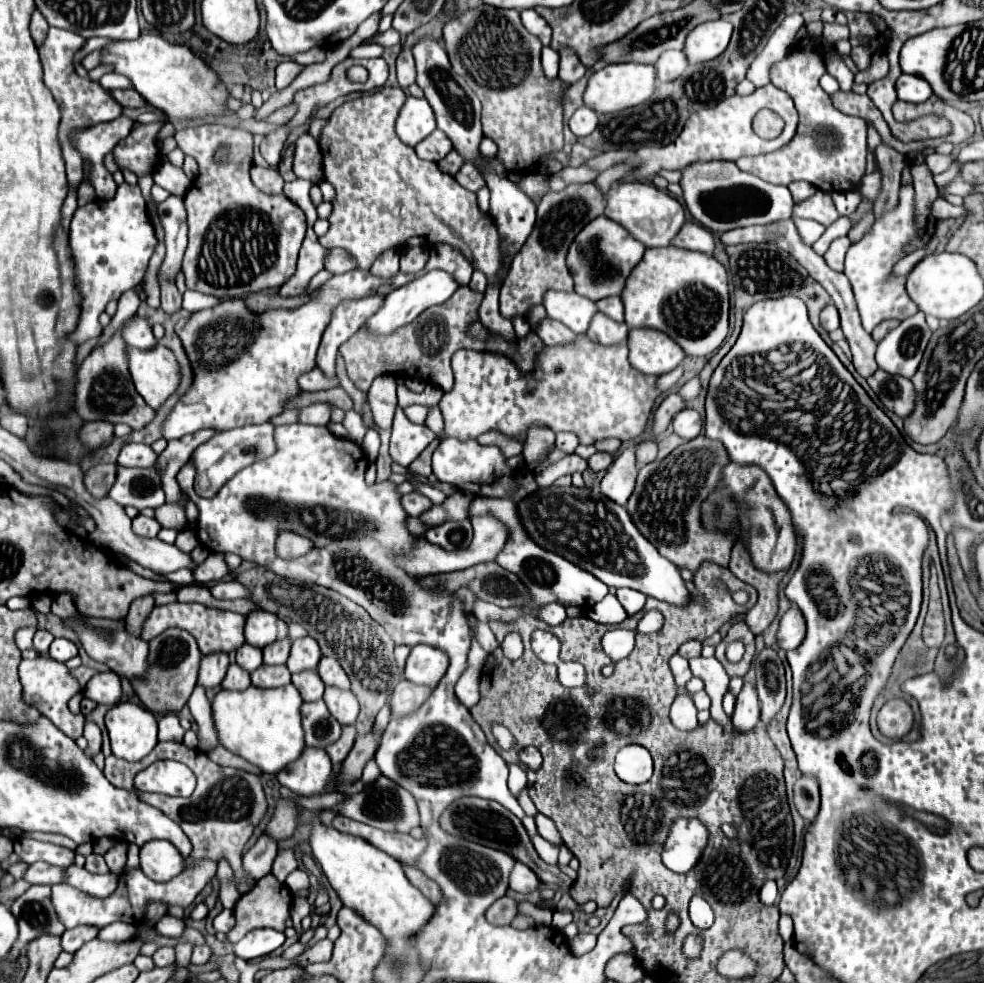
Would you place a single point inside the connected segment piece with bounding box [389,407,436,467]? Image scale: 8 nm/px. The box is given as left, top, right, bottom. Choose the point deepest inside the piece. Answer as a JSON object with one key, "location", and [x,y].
{"location":[407,441]}

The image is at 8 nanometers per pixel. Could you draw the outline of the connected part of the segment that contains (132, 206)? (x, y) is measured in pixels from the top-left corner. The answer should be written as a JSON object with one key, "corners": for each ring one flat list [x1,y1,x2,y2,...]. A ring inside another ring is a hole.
{"corners":[[122,183,114,199,92,201,76,209,70,223,70,247,76,261,78,291,82,293,82,315,76,331,70,335,74,343,82,345,86,339,102,333,98,323,100,313,108,301,118,301,124,291,142,283,156,241,146,201,136,185]]}

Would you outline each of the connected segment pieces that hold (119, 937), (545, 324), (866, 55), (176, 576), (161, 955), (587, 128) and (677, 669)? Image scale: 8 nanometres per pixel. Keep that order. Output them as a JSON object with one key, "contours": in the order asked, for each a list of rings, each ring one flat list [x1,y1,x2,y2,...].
{"contours":[[[116,921,116,923,110,923,108,927,100,929,98,937,106,939,106,941,126,941,126,939,132,939,136,935,136,931,138,931,136,925,124,923,124,921]],[[544,317,538,327,536,327,536,335,544,341,544,345,552,347,552,345,562,345,566,341,574,341,574,333,570,329,566,329,566,325,550,319,550,317]],[[864,45,854,47,854,49,850,51,850,57,852,57,852,61,854,61,860,69,866,69,866,67,870,65,870,51,868,51]],[[178,569,178,571,174,571,174,573,170,573,170,575,166,575,170,581,174,581,174,583,180,583,180,585,190,585,190,583,194,583,194,569]],[[162,947,158,949,154,955,154,965,156,967,166,967,166,965,172,965,174,963,174,947]],[[582,105,580,109,576,109,576,113,568,121,568,127,570,127,570,131,576,137,590,135,596,129,596,125,598,125,598,115,590,107,586,107,586,105]],[[678,653,670,659,670,669,672,669,674,681,676,681,678,687,684,687,684,685,690,681,690,677,692,677,692,671,690,671,690,667,688,667,688,659,680,657]]]}

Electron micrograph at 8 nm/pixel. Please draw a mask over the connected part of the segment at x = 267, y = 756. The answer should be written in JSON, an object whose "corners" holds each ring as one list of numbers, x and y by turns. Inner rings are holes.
{"corners":[[292,683,276,689,260,689,254,685,244,691,222,689,212,699,212,721,218,743,264,773,278,773,290,761,296,761,304,749,300,705,302,697]]}

